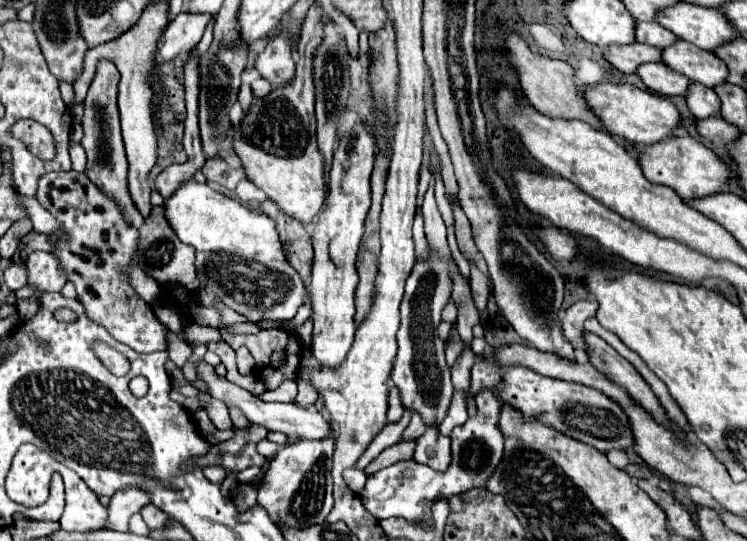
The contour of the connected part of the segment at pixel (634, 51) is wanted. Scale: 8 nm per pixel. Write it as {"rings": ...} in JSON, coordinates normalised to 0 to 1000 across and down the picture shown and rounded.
{"rings":[[[821,81],[813,85],[807,96],[810,111],[826,126],[829,133],[837,137],[847,137],[853,129],[853,122],[863,118],[863,115],[885,115],[885,92],[877,85],[866,85],[866,81]]]}

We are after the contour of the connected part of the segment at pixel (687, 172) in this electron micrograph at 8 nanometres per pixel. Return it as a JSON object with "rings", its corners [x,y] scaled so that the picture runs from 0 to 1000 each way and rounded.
{"rings":[[[904,251],[904,255],[890,255],[888,262],[866,266],[866,270],[850,270],[853,274],[853,296],[858,303],[861,325],[885,344],[901,348],[912,366],[941,366],[949,359],[963,355],[973,329],[976,329],[976,311],[971,307],[968,296],[960,292],[949,274],[944,274],[936,259],[925,251]]]}

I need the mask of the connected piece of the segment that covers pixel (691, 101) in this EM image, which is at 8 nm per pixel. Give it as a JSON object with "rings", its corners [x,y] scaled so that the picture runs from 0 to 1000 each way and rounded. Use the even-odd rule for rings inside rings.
{"rings":[[[922,152],[917,189],[922,207],[936,222],[957,214],[960,196],[965,196],[965,189],[960,189],[960,174],[954,174],[954,163],[938,159],[936,152]]]}

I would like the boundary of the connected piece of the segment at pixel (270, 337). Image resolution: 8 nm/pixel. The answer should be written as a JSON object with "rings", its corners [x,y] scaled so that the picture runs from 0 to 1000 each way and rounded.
{"rings":[[[296,599],[293,617],[315,647],[320,640],[333,643],[333,651],[341,662],[344,695],[352,706],[355,721],[368,721],[379,702],[384,702],[384,691],[379,688],[384,658],[400,658],[403,651],[398,625],[387,610],[355,610],[347,617],[307,617],[304,606]]]}

